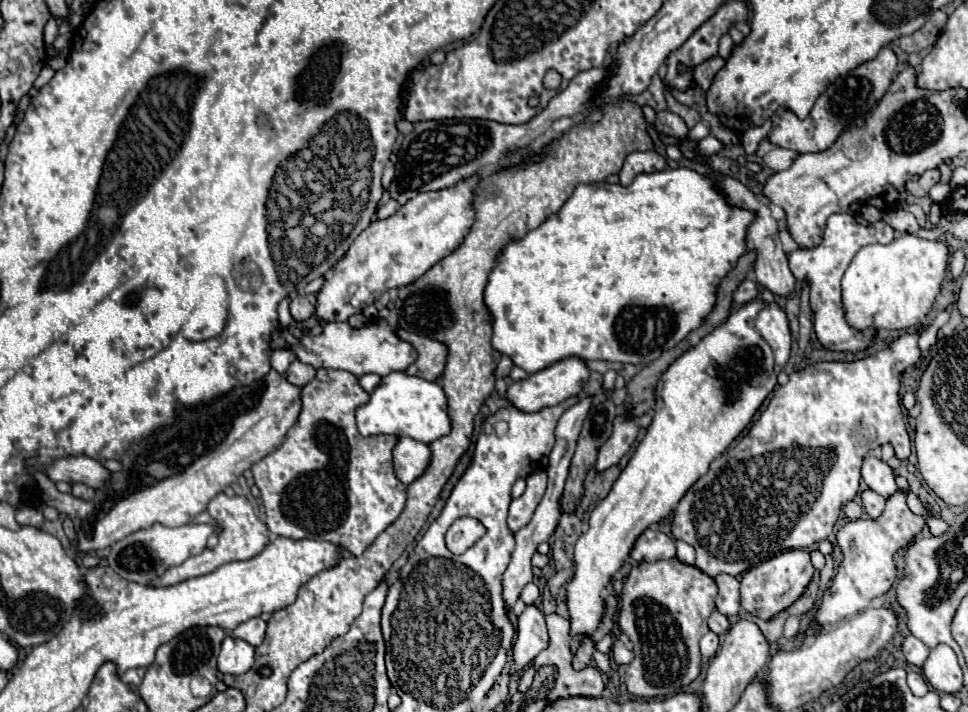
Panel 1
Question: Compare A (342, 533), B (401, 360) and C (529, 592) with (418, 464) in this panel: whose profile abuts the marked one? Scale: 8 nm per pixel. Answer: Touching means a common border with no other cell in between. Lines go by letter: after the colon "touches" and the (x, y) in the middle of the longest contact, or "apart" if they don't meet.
A: touches (393, 465)
B: apart
C: apart

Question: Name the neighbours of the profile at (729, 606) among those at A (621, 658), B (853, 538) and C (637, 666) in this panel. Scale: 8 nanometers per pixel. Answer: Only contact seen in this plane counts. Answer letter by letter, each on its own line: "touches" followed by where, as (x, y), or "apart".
A: apart
B: apart
C: touches (716, 592)

